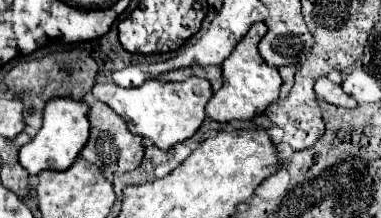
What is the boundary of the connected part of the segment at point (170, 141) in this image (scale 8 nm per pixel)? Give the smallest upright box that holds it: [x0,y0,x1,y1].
[91,78,213,150]

